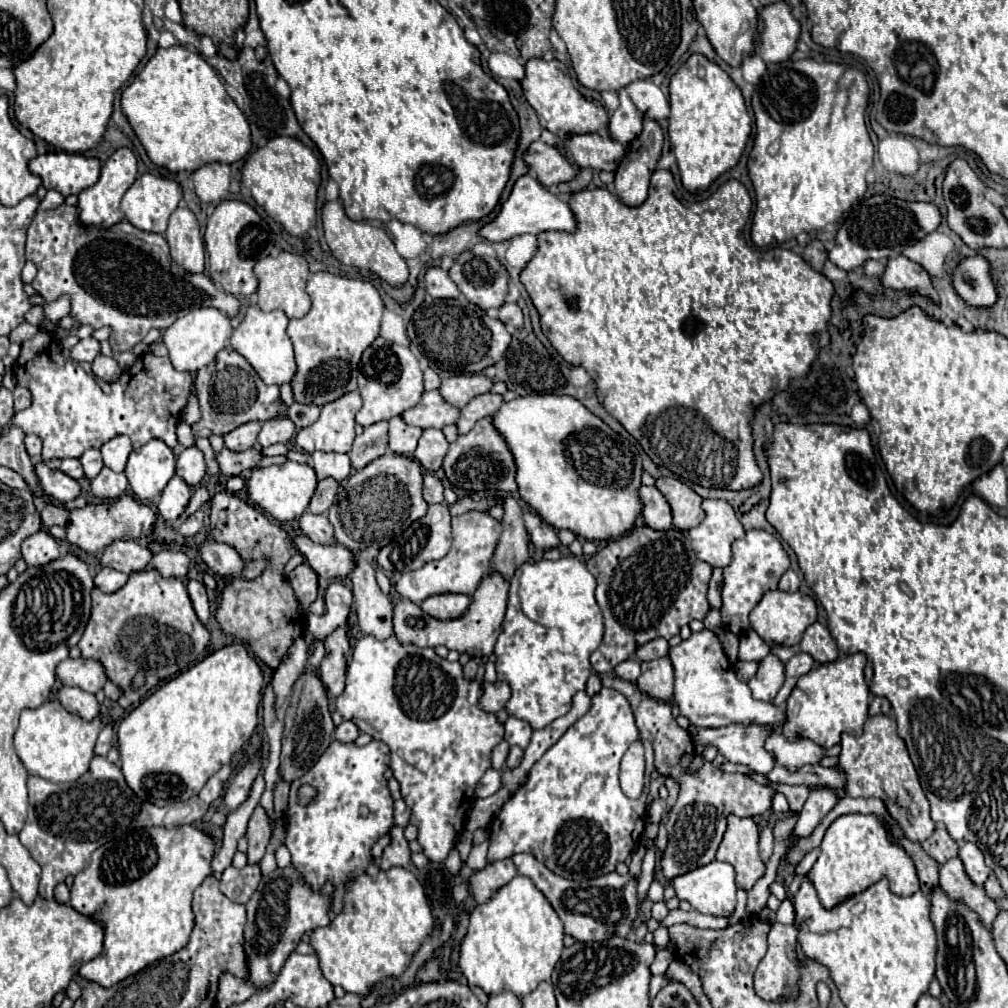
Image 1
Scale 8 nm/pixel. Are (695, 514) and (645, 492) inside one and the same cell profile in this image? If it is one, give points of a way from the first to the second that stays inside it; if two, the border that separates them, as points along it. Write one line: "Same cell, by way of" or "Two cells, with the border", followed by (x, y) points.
Two cells, with the border (655, 486), (664, 495), (668, 505), (671, 507), (673, 528)

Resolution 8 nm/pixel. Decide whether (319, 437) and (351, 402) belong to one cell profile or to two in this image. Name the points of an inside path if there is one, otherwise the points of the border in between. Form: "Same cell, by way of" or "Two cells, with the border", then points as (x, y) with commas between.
Same cell, by way of (328, 410)

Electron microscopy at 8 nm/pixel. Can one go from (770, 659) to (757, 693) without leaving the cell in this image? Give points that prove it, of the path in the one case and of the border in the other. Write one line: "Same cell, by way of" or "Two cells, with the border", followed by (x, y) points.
Same cell, by way of (766, 690)

